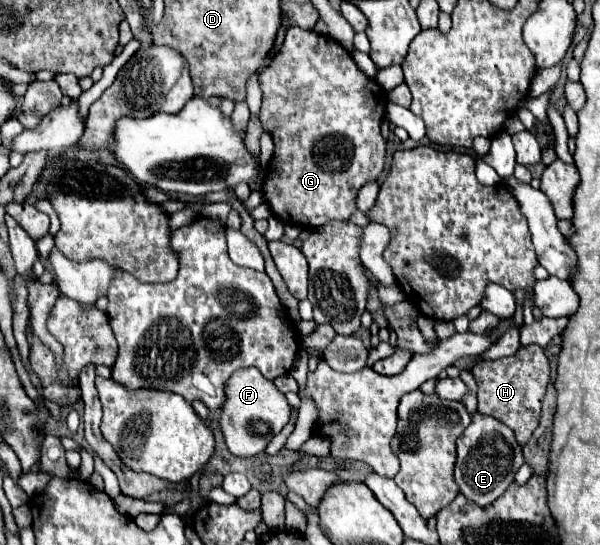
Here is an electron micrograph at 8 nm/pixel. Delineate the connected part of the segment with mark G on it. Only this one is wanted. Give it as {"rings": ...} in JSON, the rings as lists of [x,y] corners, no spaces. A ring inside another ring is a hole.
{"rings":[[[297,26],[287,30],[285,42],[273,66],[259,72],[259,82],[263,90],[259,118],[263,130],[271,134],[275,144],[261,194],[273,216],[277,216],[283,224],[303,228],[319,228],[329,220],[347,220],[355,212],[355,196],[359,188],[371,180],[377,180],[383,172],[385,140],[379,126],[387,106],[385,90],[355,66],[351,54],[343,50],[339,42]]]}

